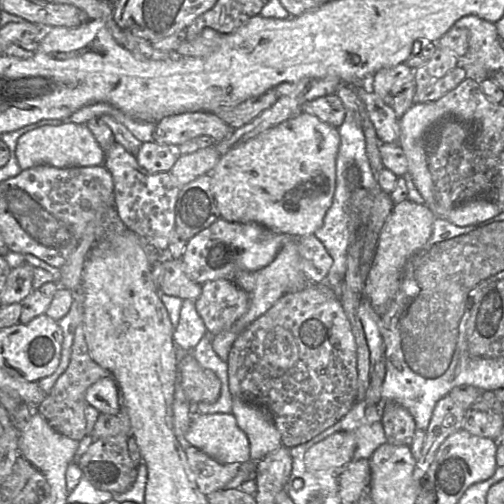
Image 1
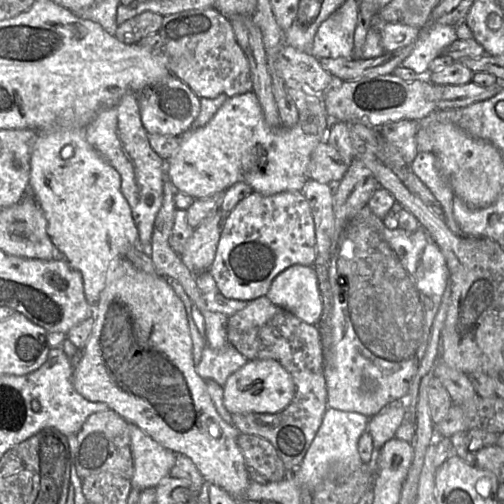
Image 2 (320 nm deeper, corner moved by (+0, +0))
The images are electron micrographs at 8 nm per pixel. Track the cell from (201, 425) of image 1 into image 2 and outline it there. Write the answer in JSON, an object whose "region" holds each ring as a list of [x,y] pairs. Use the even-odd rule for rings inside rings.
{"region":[[[126,257],[116,258],[109,265],[106,285],[100,294],[97,305],[94,307],[94,316],[95,324],[90,338],[85,348],[82,350],[78,364],[73,367],[72,383],[75,390],[91,402],[103,402],[107,404],[110,410],[116,412],[128,423],[138,426],[161,446],[189,457],[207,483],[222,488],[233,498],[241,501],[251,478],[249,468],[245,463],[237,441],[240,432],[233,424],[229,424],[221,418],[207,391],[205,380],[201,378],[195,370],[195,364],[193,363],[193,346],[186,309],[179,296],[176,294],[171,281],[161,275],[150,274],[136,268]]]}

